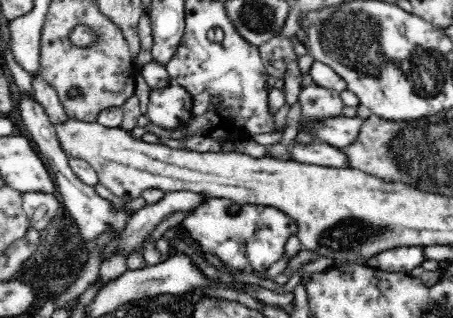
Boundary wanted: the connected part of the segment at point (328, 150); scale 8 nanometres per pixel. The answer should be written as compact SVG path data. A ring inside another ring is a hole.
M317 141L312 144L297 144L289 146L291 159L301 163L311 163L321 166L335 166L349 168L346 155L343 150L332 145Z

